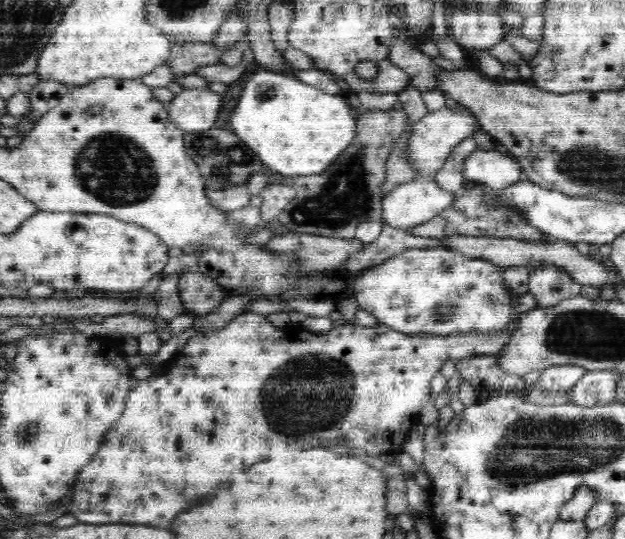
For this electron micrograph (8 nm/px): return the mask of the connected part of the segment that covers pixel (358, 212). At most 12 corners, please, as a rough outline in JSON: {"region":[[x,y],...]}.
{"region":[[367,111],[325,172],[293,177],[275,224],[344,240],[380,219],[409,118]]}

